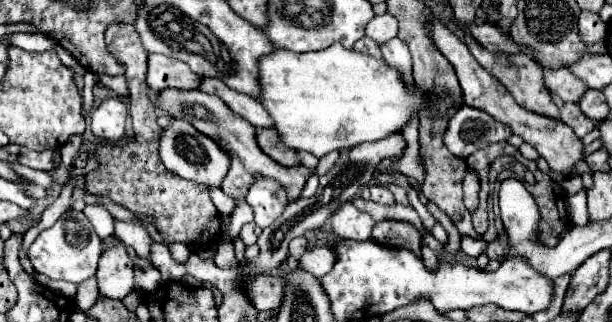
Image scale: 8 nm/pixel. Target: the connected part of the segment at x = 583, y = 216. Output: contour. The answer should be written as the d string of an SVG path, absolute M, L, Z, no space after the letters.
M585 190L571 196L567 200L567 208L569 208L569 216L571 216L573 224L577 224L577 226L587 224L587 196L585 196Z

